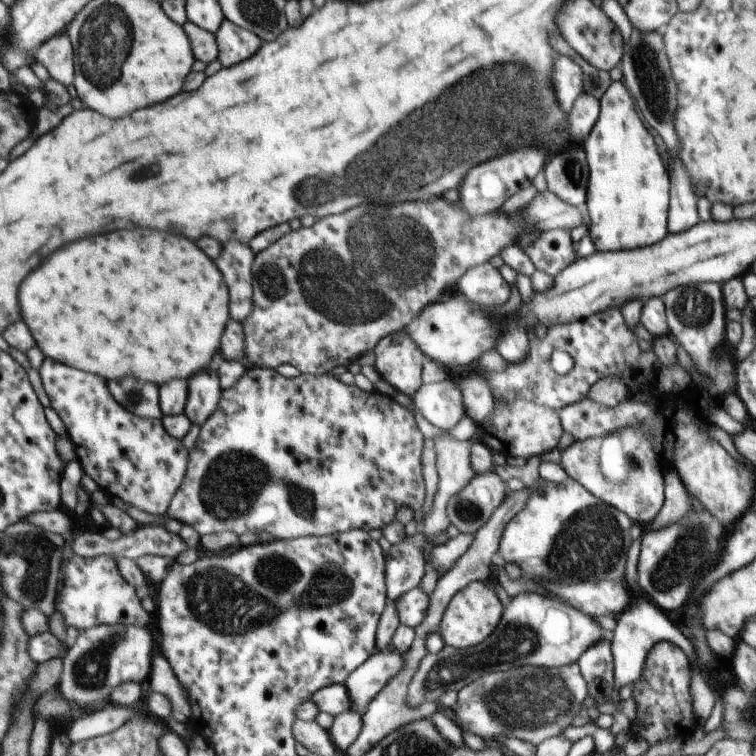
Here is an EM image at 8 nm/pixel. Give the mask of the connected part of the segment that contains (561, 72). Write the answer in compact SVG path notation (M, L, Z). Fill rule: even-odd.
M560 54L560 58L552 64L550 86L556 95L556 102L564 112L570 114L576 98L580 98L582 81L582 68L571 57Z

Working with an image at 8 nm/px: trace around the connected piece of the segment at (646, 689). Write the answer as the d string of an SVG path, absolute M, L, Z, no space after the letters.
M662 641L654 644L648 651L642 678L633 685L633 698L636 701L636 722L641 725L637 735L644 738L650 746L668 740L668 737L680 739L682 736L682 718L694 720L690 704L690 660L684 650L672 642Z

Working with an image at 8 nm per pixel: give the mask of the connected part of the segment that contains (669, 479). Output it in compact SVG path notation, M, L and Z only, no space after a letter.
M663 468L662 471L663 478L666 480L666 504L649 526L643 526L644 533L647 530L668 528L670 524L676 524L681 516L688 516L692 512L692 506L684 500L680 476L673 469Z

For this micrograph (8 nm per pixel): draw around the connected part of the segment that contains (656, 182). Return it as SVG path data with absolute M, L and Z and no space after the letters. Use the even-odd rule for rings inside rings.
M612 81L599 100L600 116L588 138L580 145L589 168L586 206L590 216L589 236L598 252L632 250L655 245L666 238L668 210L668 172L656 152L654 136L642 124L634 100L622 81Z

